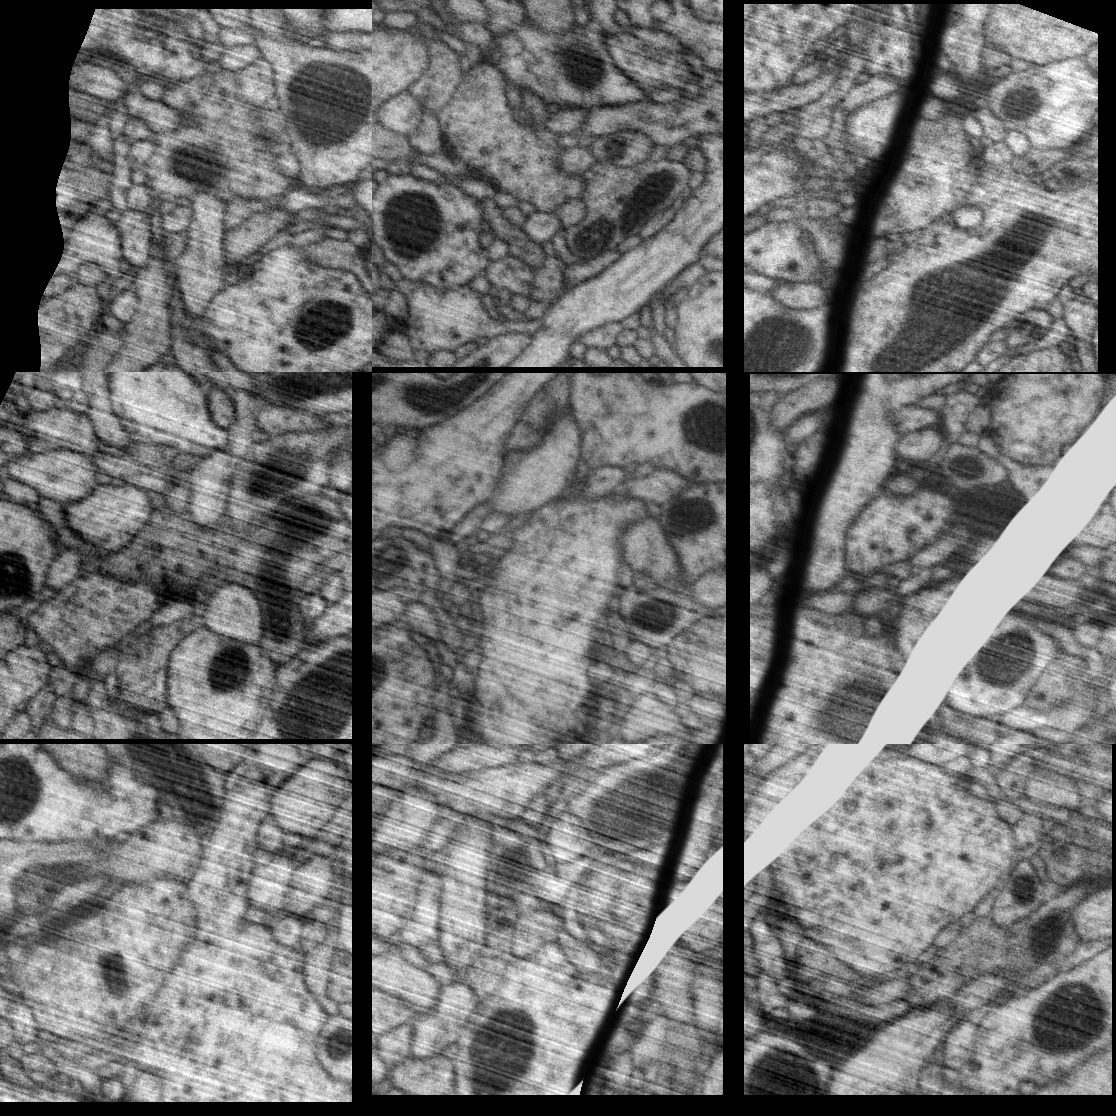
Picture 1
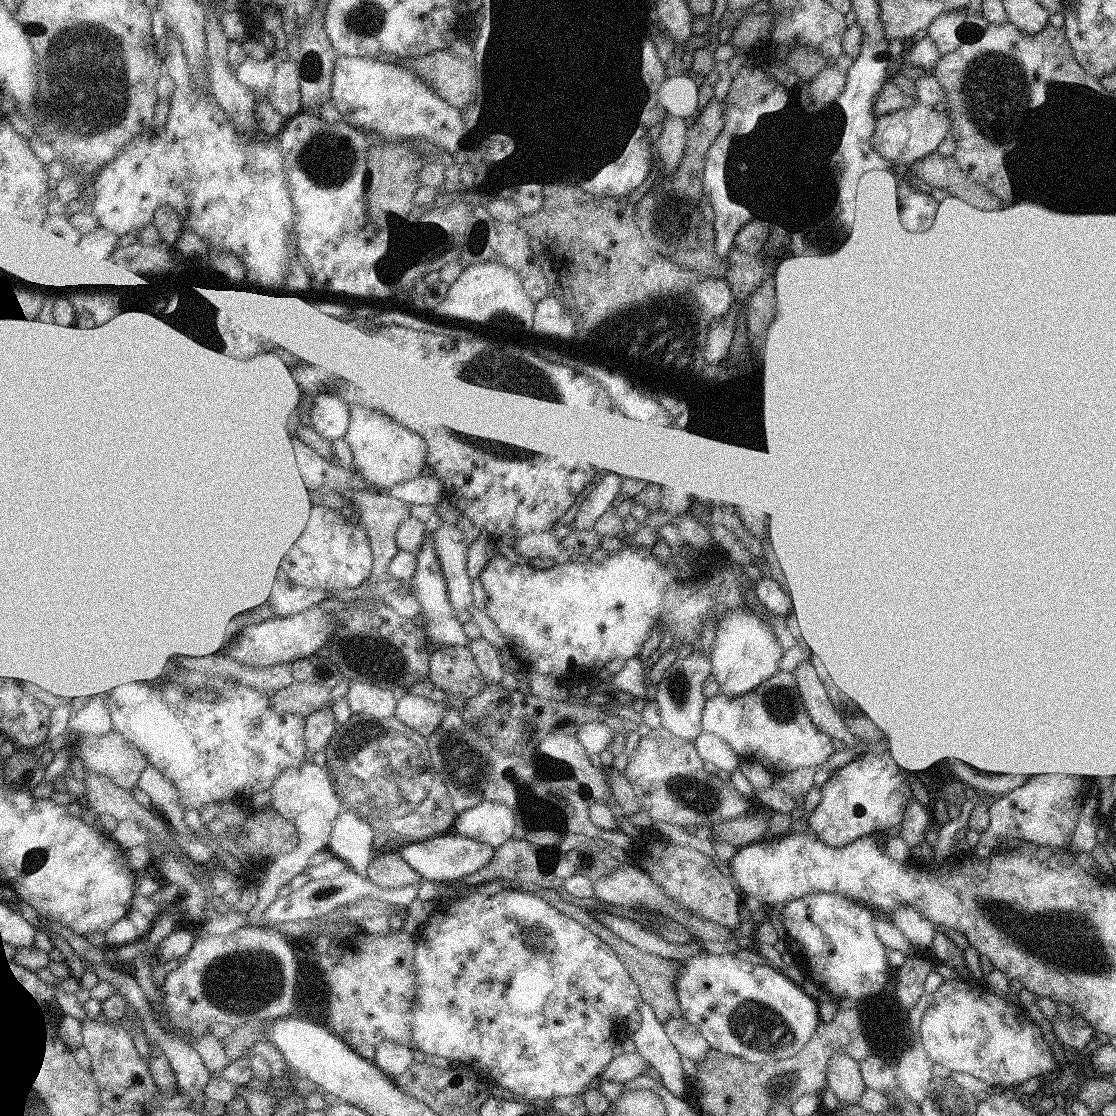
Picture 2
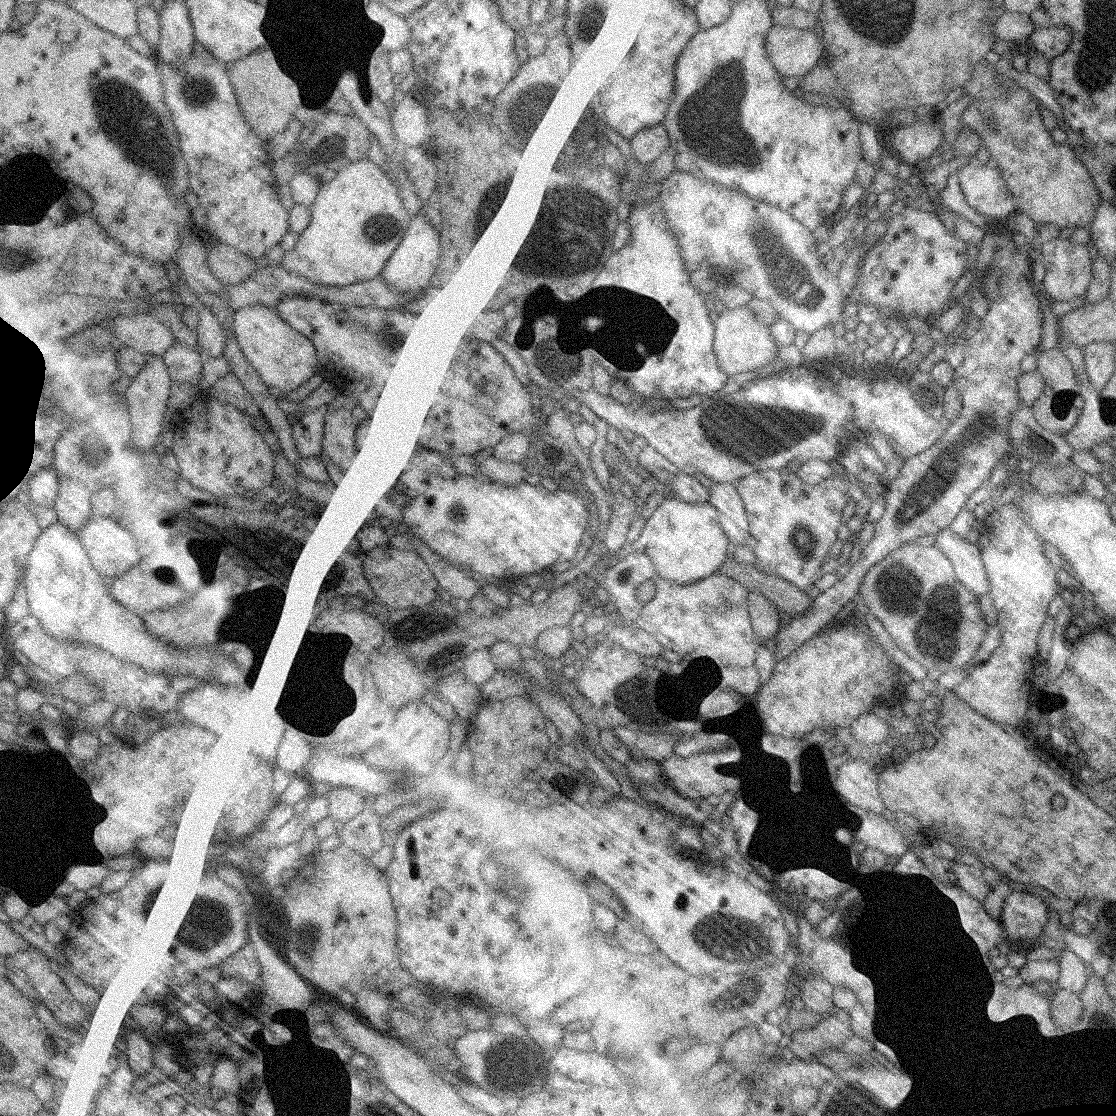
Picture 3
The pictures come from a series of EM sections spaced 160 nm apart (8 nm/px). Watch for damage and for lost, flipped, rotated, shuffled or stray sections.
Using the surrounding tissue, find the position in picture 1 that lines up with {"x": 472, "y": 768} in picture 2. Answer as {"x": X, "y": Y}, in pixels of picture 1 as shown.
{"x": 649, "y": 808}

